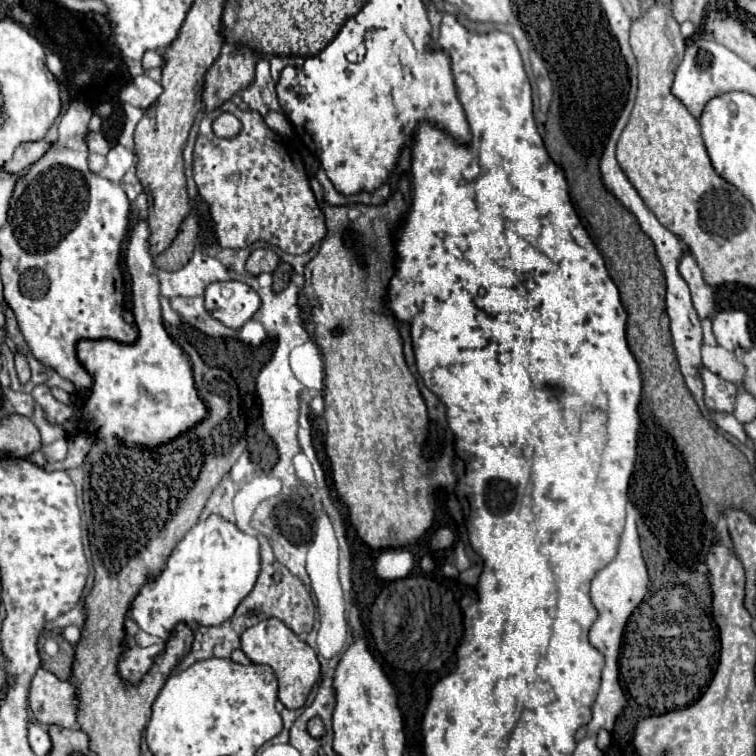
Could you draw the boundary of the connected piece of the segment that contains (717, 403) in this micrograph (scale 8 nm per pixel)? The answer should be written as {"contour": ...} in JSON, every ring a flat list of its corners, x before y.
{"contour":[[701,368,701,378,705,384,705,404,711,412,727,412,731,414,735,410,735,398,737,398,737,388,713,374,707,368]]}

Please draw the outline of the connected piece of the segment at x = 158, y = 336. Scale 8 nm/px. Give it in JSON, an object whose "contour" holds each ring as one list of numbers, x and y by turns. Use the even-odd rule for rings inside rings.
{"contour":[[147,222,133,226,125,254,125,262,133,280,131,302,135,324,139,328,137,342,121,344,113,340,81,340,77,344,77,356,81,358,85,370,93,376,91,392,81,406,61,404,57,398,53,398,45,384,35,386,31,392,35,402,45,410,47,422,61,426,65,434,69,434,69,440,87,430,97,434,93,438,101,442,115,436,119,442,129,446,157,448,169,440,175,440,181,436,181,432,197,426,207,416,205,402,199,398,193,382,189,356,169,338,163,326,159,278,155,274,153,258,147,250,147,236]]}

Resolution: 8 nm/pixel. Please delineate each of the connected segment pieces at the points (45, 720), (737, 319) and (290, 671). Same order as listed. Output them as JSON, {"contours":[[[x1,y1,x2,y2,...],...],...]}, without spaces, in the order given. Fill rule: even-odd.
{"contours":[[[39,668,29,688,29,708,41,724,57,724,75,728,77,700,75,686,69,680,59,680,51,672]],[[741,308,719,310,713,316,713,334,715,334,717,342,727,350,735,350,735,346,751,348,747,314]],[[269,618,269,620,263,620,263,622,247,628,241,634,241,650,253,664,267,664,273,668,273,672,279,680,277,696,289,710,297,710,297,708,305,706,307,696,313,690,313,684,317,682,319,670,321,670,319,660,307,642,299,640,299,636,293,634,281,620]]]}

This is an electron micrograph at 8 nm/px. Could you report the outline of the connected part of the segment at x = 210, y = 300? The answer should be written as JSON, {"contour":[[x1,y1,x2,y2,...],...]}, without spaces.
{"contour":[[213,282,205,288,205,310,227,328,239,330,259,308,261,298,243,282]]}

